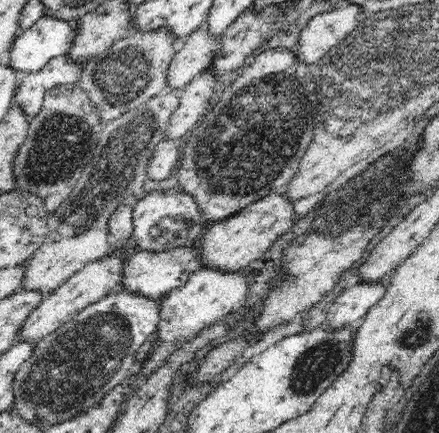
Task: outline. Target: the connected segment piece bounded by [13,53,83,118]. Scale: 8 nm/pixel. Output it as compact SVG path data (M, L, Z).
M68 53L57 56L38 72L21 76L13 103L20 103L26 115L34 118L44 104L44 94L58 85L77 84L82 76L82 65Z

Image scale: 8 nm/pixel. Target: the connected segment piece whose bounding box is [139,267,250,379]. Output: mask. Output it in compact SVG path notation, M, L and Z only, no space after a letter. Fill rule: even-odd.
M202 267L194 272L188 282L170 291L160 301L160 321L158 326L159 348L140 372L146 378L154 369L164 365L168 356L178 345L190 342L200 330L218 323L224 315L234 311L250 292L250 282L246 274L239 271L224 271L218 267Z

